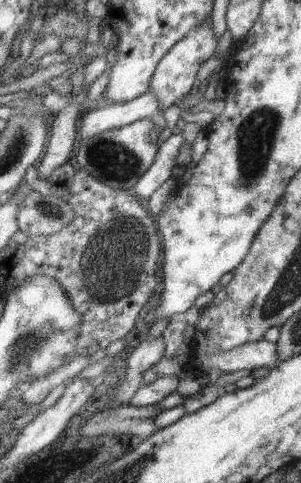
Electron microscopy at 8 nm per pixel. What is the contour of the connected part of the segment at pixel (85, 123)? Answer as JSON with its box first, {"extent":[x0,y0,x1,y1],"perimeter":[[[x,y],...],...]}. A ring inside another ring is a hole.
{"extent":[77,91,158,143],"perimeter":[[[150,91],[122,103],[108,102],[104,107],[90,110],[85,109],[78,124],[77,143],[92,137],[98,131],[124,127],[138,119],[151,118],[158,112],[158,101]]]}

